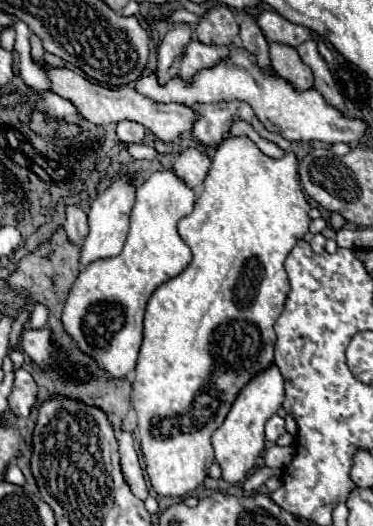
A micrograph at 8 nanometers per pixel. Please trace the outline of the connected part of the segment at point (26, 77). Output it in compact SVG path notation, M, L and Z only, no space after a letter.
M28 52L28 56L26 56L26 60L22 58L22 62L20 62L20 78L22 78L30 88L34 88L34 90L52 92L50 80L46 80L46 72L32 62L30 52Z

